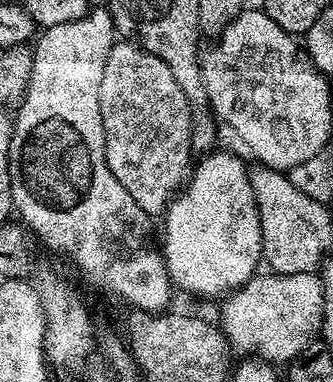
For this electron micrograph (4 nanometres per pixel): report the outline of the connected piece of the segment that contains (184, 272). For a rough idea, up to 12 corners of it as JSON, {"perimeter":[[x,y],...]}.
{"perimeter":[[211,151],[165,213],[175,289],[227,294],[263,259],[245,164]]}

